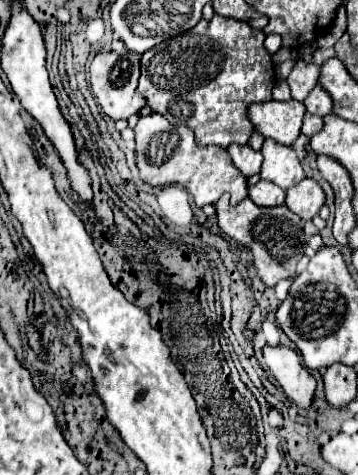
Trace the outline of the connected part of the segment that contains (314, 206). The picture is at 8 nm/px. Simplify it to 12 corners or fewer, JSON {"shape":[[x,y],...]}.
{"shape":[[315,179],[287,189],[285,205],[313,219],[325,205]]}

